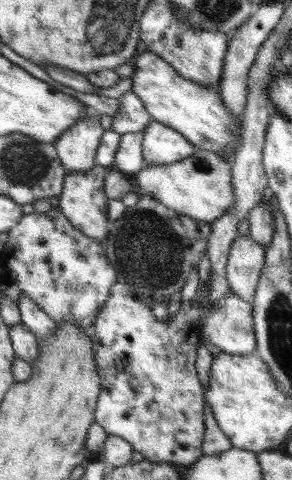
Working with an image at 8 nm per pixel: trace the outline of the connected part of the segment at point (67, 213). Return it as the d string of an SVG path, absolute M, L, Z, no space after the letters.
M96 165L90 171L69 171L63 183L62 193L59 195L59 205L64 216L76 230L80 230L84 235L105 244L108 236L108 211L109 199L105 194L104 180L108 169Z

